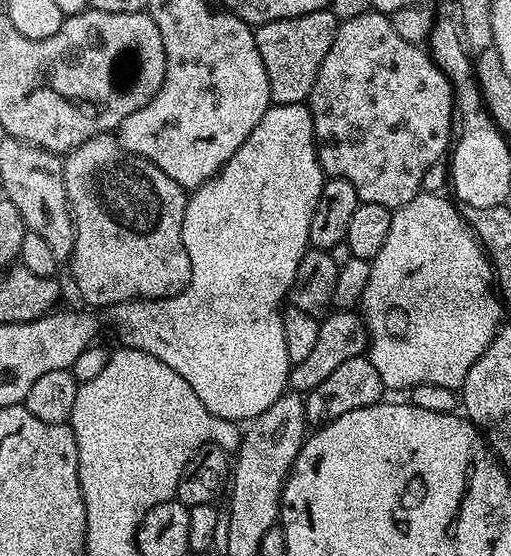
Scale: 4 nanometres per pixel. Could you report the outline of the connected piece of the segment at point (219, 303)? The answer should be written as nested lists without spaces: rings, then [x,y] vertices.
[[[294,103],[268,107],[265,117],[257,121],[257,129],[253,129],[253,133],[245,137],[245,145],[241,145],[241,149],[237,149],[237,153],[229,157],[229,161],[211,180],[190,192],[183,218],[183,244],[191,262],[191,279],[187,283],[187,288],[176,295],[171,295],[168,299],[130,299],[106,308],[107,323],[115,330],[116,337],[120,339],[118,342],[122,346],[149,353],[149,357],[157,357],[157,361],[169,365],[173,373],[181,373],[181,377],[189,381],[189,389],[193,389],[193,393],[201,397],[201,405],[205,405],[205,409],[209,409],[209,413],[217,417],[232,421],[250,421],[265,413],[265,409],[269,409],[269,405],[273,405],[273,401],[277,401],[277,397],[281,397],[289,387],[289,376],[293,365],[285,349],[285,329],[281,308],[293,285],[297,265],[309,249],[311,241],[309,221],[313,221],[313,209],[317,209],[317,197],[321,197],[324,182],[325,172],[320,167],[319,155],[315,152],[315,130],[310,106]]]

